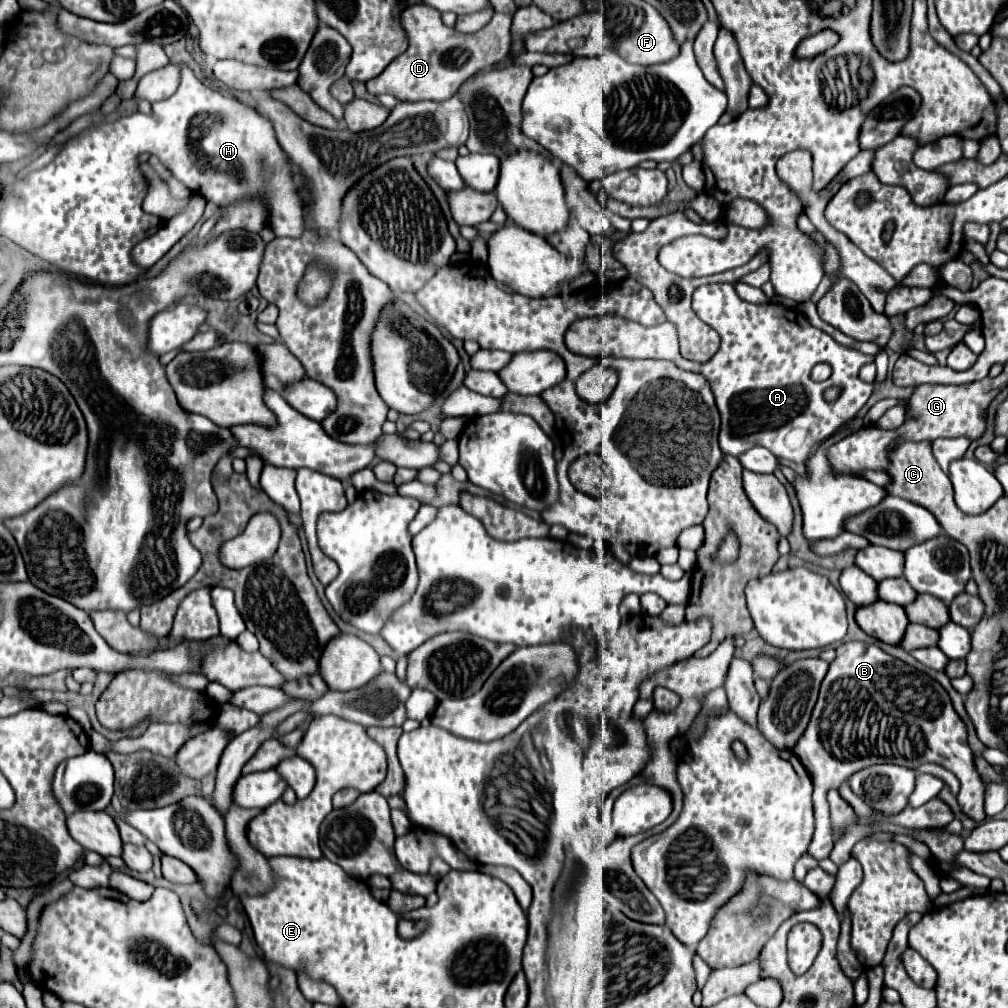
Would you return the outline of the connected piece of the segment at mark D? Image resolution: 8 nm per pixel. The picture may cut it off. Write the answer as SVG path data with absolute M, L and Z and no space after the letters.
M422 3L410 5L402 11L402 23L408 33L408 49L398 55L378 77L366 83L368 93L382 95L390 93L400 101L446 101L450 99L460 83L476 71L504 61L512 47L512 17L514 13L496 11L494 17L476 33L460 33L448 27L440 19L440 11L424 7Z

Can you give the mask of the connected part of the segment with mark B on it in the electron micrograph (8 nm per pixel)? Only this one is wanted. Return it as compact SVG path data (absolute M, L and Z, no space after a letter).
M848 641L836 649L836 659L830 663L828 675L822 681L818 703L812 711L810 723L804 735L798 739L796 747L792 749L796 757L800 757L804 769L808 771L814 783L814 815L816 815L816 831L814 839L808 847L808 855L816 861L822 861L830 855L834 847L830 815L828 815L828 801L826 795L830 789L838 789L852 773L866 769L876 763L894 763L908 769L918 769L922 763L936 763L944 769L952 771L960 779L960 793L958 803L962 811L972 817L974 821L984 821L984 783L974 767L974 755L968 747L968 731L966 723L954 711L952 701L946 689L928 677L926 673L906 665L900 659L884 653L876 645L868 645L862 641Z

